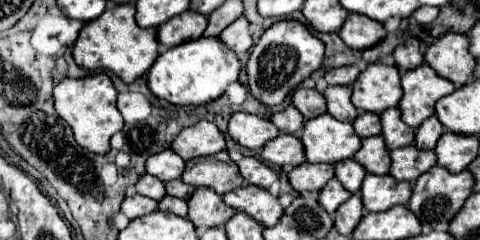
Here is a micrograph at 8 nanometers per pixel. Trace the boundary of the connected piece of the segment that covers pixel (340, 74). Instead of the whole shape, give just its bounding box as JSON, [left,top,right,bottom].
[325,65,359,85]

